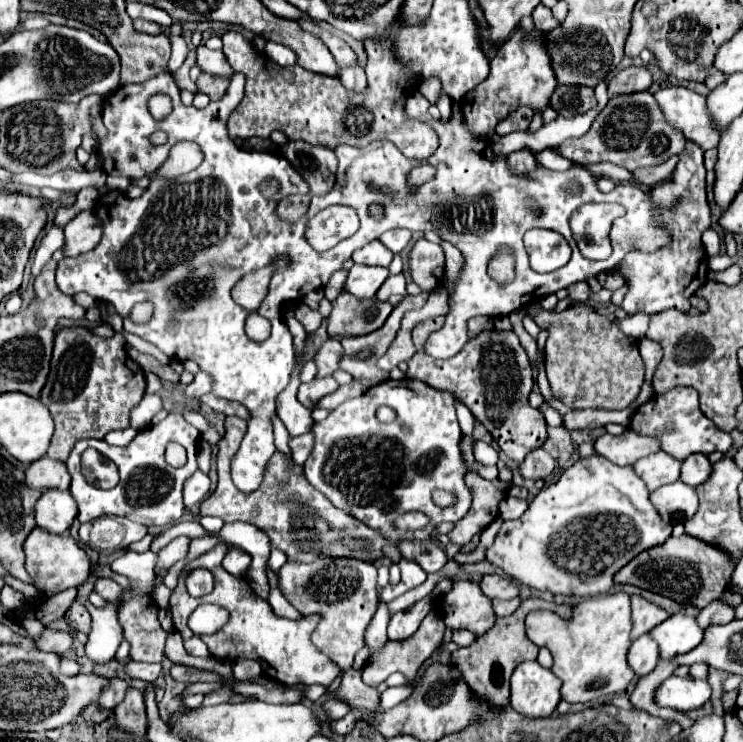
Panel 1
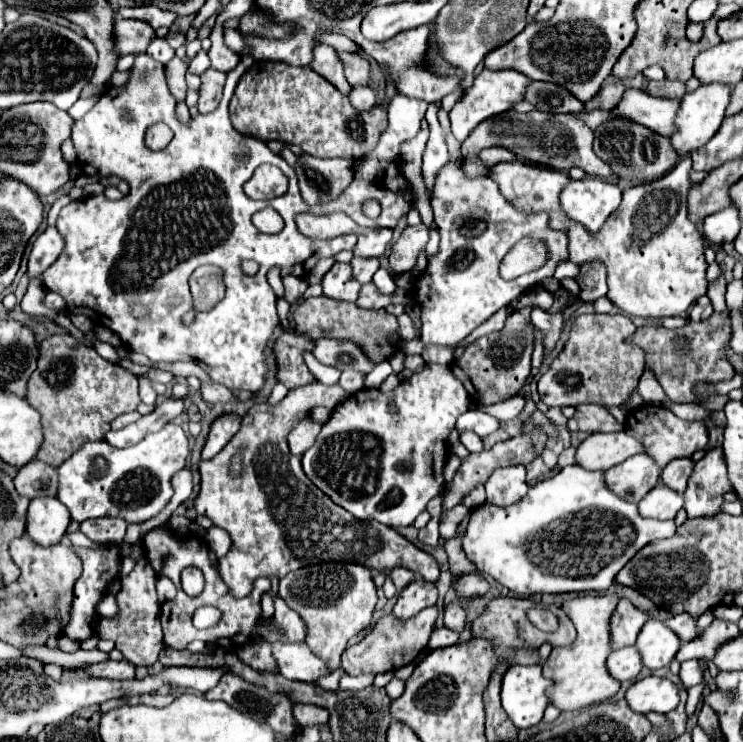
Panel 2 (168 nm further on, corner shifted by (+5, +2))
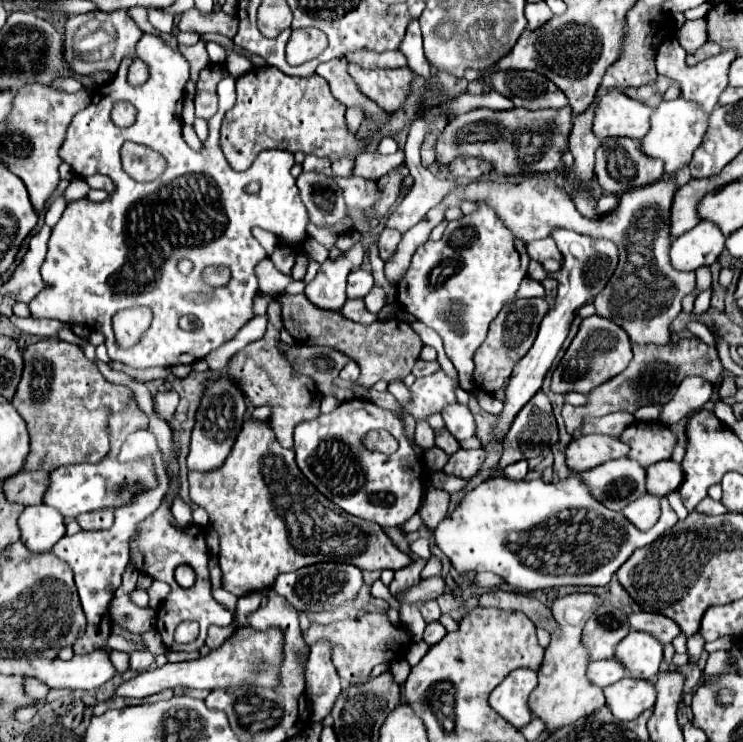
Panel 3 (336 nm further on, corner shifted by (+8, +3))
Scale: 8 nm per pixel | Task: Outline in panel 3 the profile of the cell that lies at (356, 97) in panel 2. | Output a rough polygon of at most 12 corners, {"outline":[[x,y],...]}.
{"outline":[[349,107],[347,131],[357,133],[363,123],[363,111]]}

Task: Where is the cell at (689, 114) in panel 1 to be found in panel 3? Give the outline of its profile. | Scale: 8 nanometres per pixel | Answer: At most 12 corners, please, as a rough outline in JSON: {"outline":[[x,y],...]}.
{"outline":[[617,89],[595,105],[597,137],[643,139],[651,107]]}

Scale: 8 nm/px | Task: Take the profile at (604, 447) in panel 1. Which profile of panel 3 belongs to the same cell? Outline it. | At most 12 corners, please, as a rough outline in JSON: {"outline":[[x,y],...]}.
{"outline":[[581,435],[565,449],[571,471],[627,455],[609,435]]}

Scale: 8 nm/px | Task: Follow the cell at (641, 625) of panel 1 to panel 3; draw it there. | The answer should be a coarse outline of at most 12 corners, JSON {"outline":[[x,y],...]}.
{"outline":[[603,603],[585,623],[589,661],[611,659],[631,631],[627,613]]}

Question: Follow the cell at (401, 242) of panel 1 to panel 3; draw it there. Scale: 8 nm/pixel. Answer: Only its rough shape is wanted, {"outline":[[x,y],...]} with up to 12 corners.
{"outline":[[359,241],[339,259],[321,263],[305,297],[337,311],[347,301],[347,277],[367,249]]}

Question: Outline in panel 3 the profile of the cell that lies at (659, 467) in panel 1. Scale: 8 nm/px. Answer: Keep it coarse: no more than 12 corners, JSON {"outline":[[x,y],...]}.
{"outline":[[627,457],[579,473],[621,511],[645,495],[645,469]]}

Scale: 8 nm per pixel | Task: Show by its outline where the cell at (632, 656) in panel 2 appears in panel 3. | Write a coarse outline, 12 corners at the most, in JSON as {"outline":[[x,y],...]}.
{"outline":[[615,659],[595,661],[587,679],[607,687],[623,677],[625,669]]}

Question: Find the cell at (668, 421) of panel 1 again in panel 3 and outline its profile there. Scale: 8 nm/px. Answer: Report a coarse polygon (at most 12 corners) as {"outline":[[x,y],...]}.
{"outline":[[643,421],[619,439],[641,467],[669,459],[675,435]]}

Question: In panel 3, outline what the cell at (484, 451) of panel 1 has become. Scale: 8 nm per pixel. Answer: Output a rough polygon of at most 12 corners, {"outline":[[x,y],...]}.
{"outline":[[467,405],[443,407],[445,427],[457,441],[473,437],[475,421]]}

